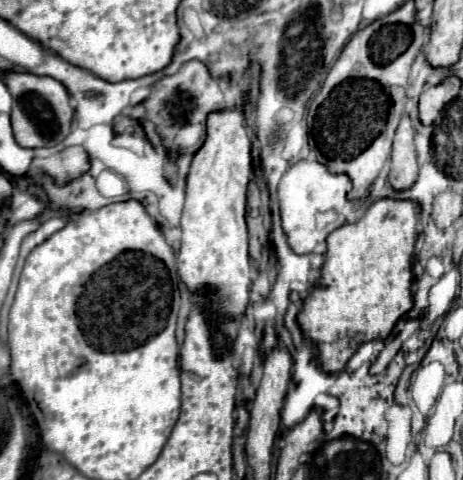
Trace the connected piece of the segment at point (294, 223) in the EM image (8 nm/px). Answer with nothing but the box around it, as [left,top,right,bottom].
[279,159,372,253]

